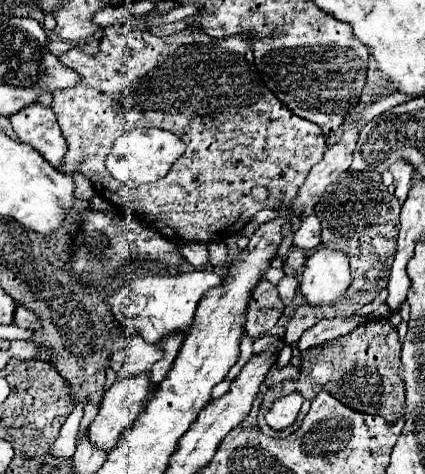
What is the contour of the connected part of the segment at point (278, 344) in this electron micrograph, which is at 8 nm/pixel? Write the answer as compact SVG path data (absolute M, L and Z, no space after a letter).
M262 335L254 341L254 355L266 351L266 349L272 349L274 353L280 353L280 349L284 347L284 339L278 337L278 335Z

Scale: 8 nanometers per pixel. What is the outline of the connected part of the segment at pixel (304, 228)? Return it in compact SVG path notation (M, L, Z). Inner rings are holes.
M304 215L294 233L294 245L300 249L314 249L320 245L320 221L316 215Z

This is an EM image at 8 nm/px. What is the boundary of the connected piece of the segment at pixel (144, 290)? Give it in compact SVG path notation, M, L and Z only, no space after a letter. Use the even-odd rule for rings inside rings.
M190 271L190 273L156 273L156 275L142 275L130 281L126 287L116 291L108 303L110 311L114 313L116 321L122 327L138 331L144 341L158 343L168 335L188 333L194 321L196 307L200 299L214 287L222 285L224 279L212 271Z

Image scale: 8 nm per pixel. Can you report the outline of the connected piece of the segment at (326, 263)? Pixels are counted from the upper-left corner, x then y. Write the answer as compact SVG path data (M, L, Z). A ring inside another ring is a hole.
M322 247L306 259L300 291L310 305L318 307L320 303L340 301L346 295L350 281L348 257L340 251Z

